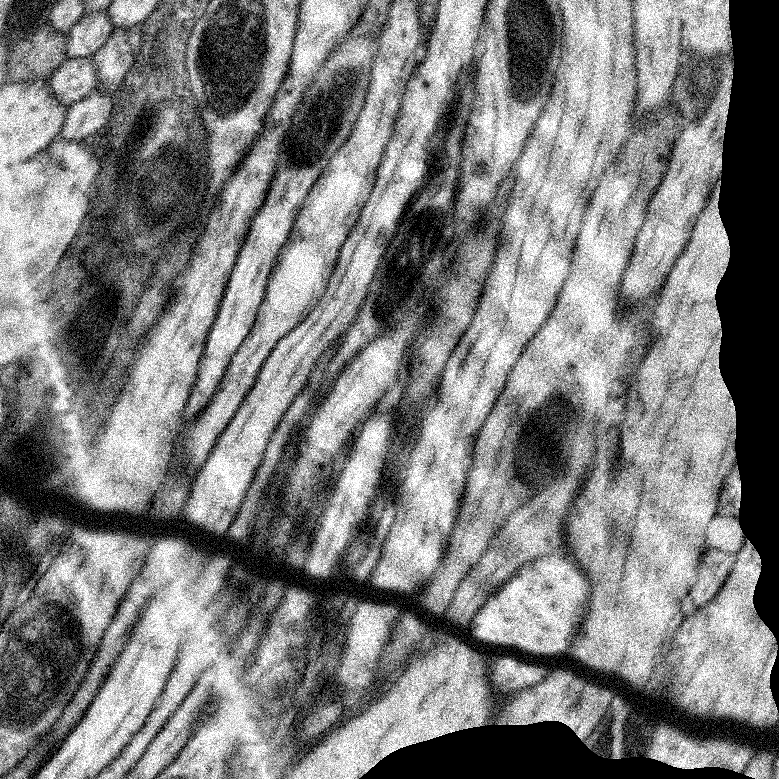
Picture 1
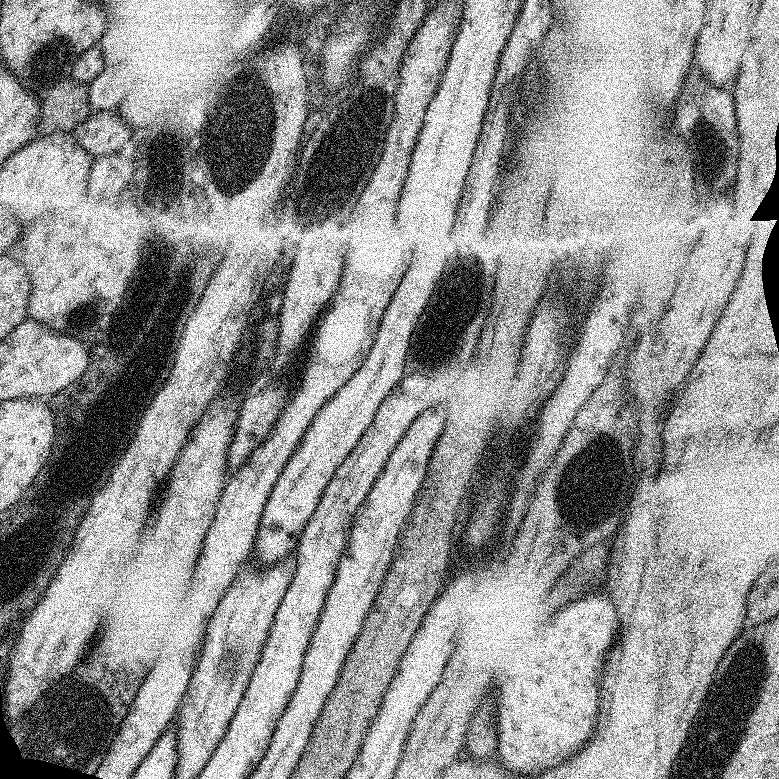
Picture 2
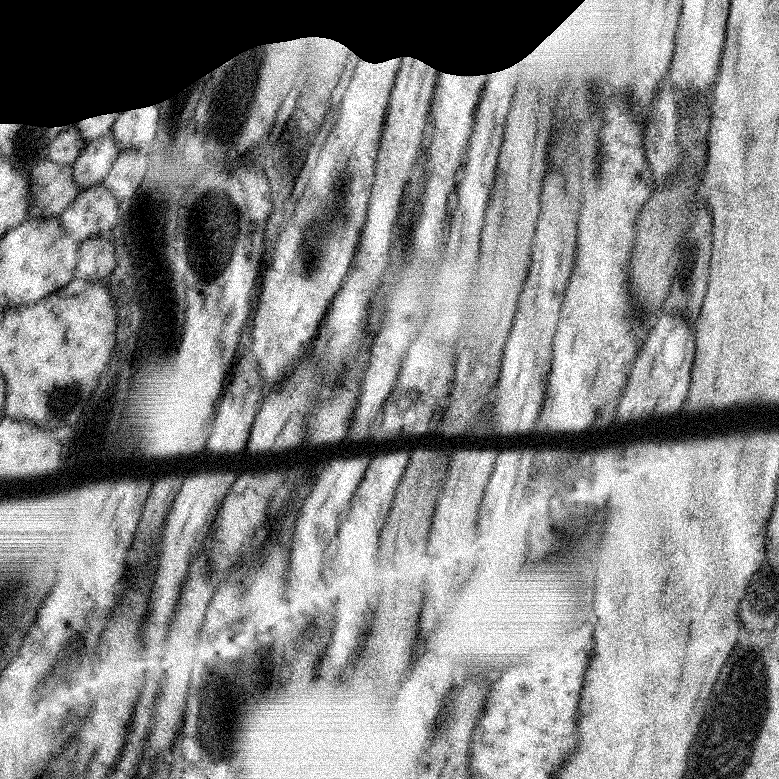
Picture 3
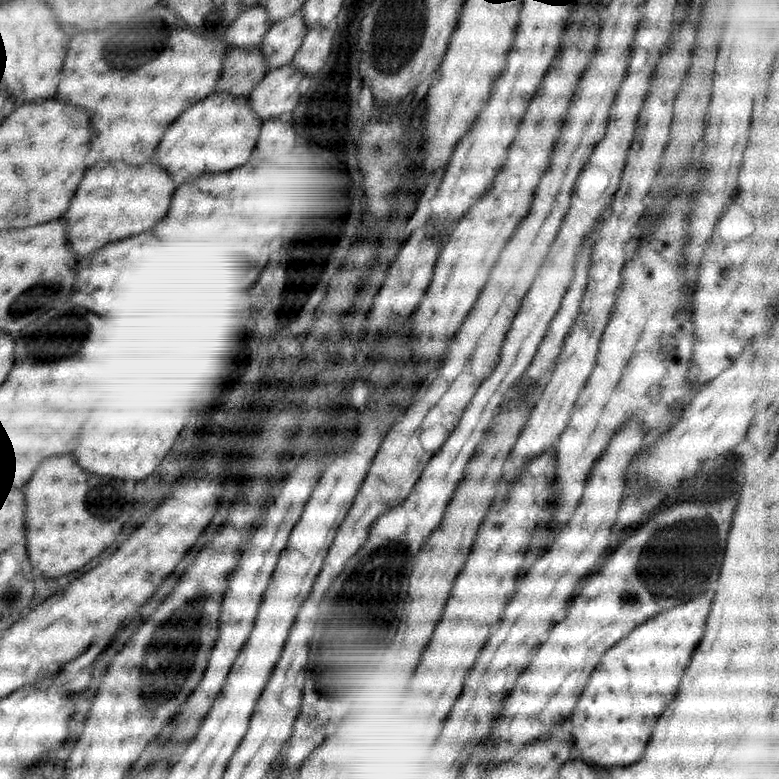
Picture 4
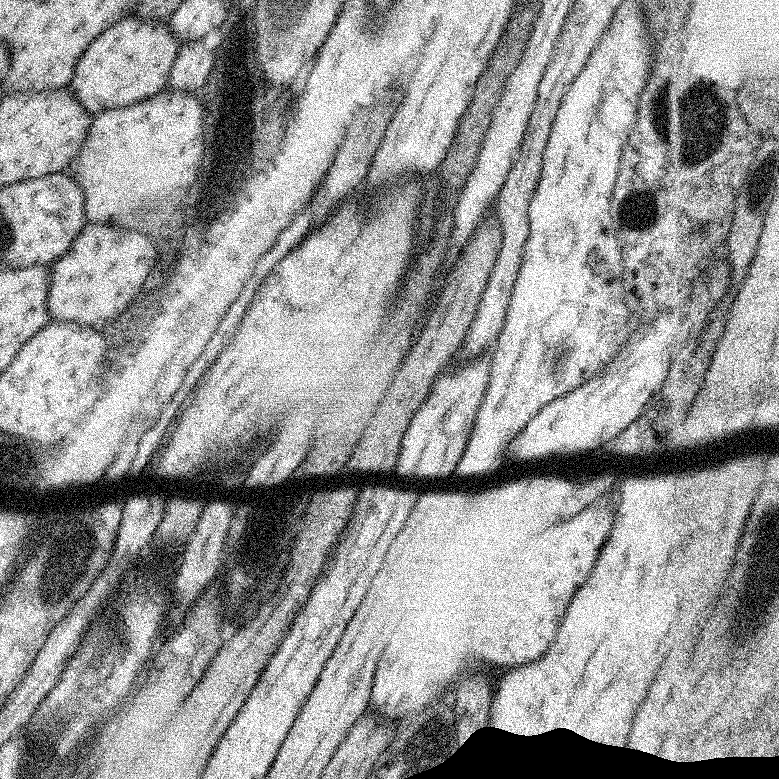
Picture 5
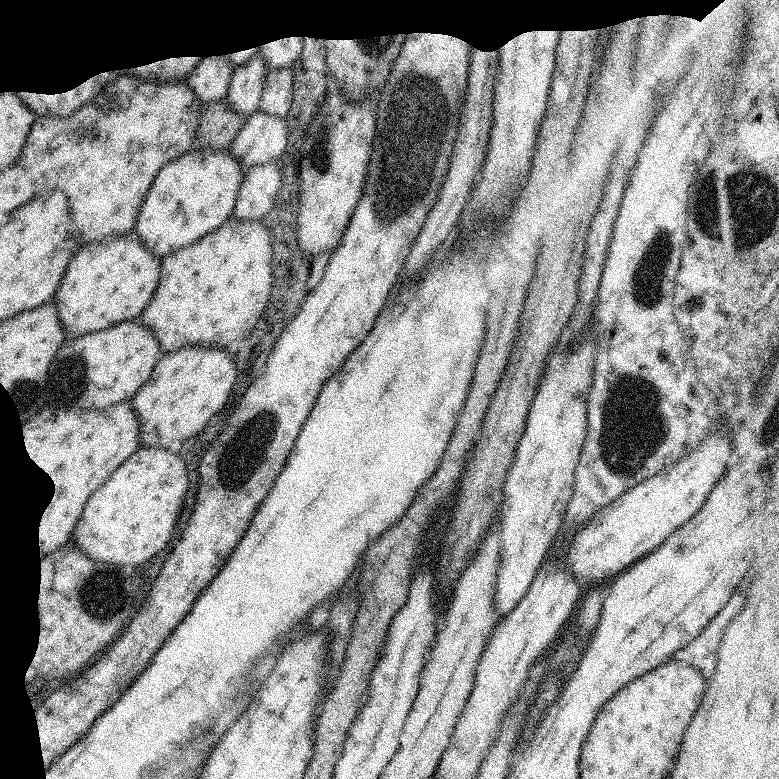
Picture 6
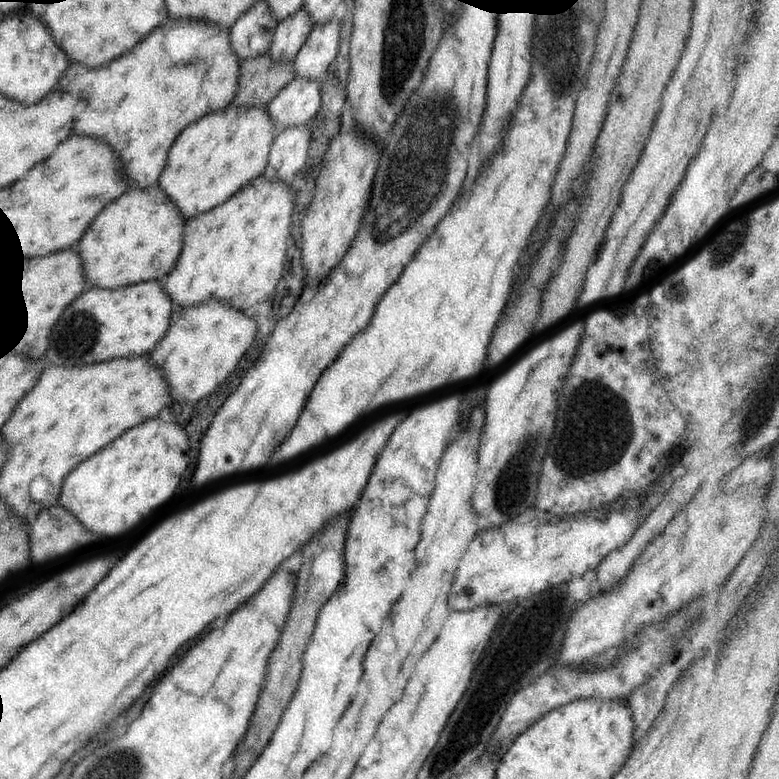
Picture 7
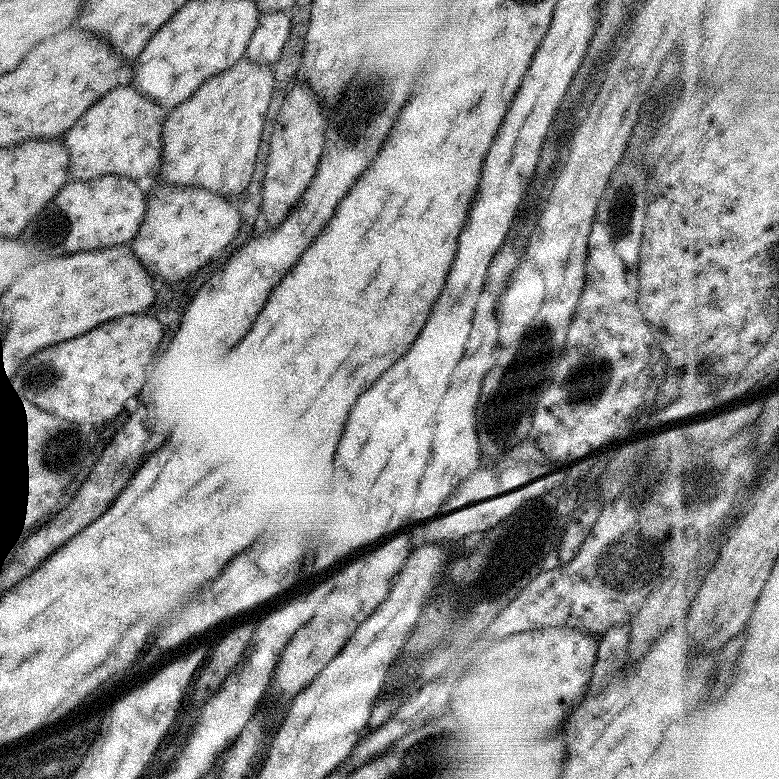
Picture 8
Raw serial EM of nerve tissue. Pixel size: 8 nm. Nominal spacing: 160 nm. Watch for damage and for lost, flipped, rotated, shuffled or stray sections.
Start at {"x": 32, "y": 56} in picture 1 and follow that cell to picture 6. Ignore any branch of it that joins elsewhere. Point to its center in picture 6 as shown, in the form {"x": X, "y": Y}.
{"x": 219, "y": 124}

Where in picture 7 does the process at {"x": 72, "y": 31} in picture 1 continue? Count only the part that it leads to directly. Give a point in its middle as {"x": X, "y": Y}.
{"x": 289, "y": 35}

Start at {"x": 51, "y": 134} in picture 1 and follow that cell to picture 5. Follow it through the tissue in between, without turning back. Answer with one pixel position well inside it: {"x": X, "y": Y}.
{"x": 135, "y": 58}

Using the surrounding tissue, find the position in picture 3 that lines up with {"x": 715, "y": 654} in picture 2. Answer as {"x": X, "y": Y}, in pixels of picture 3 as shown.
{"x": 709, "y": 683}

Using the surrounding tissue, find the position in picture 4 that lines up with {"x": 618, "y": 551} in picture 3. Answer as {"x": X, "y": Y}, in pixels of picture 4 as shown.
{"x": 746, "y": 527}

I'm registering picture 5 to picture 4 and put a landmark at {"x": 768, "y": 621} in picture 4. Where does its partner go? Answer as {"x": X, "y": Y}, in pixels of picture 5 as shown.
{"x": 677, "y": 514}

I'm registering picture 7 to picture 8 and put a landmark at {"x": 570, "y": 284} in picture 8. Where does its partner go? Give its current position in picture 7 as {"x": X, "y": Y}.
{"x": 582, "y": 331}

